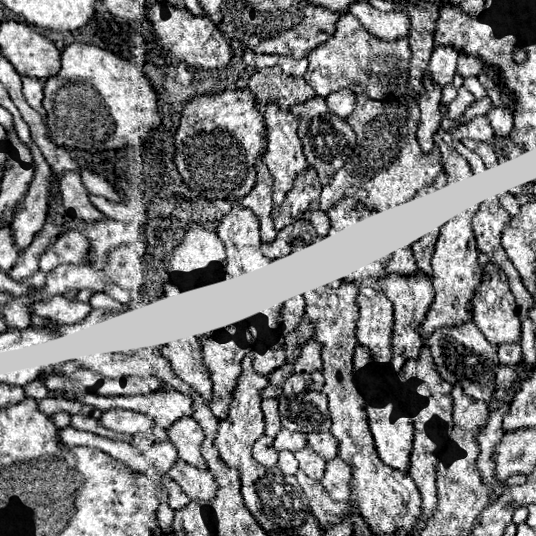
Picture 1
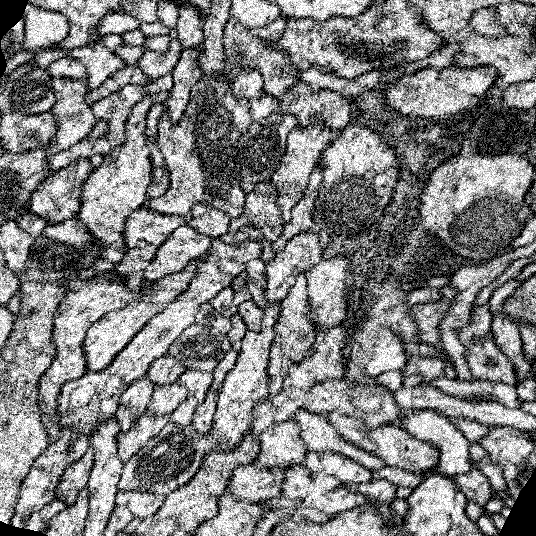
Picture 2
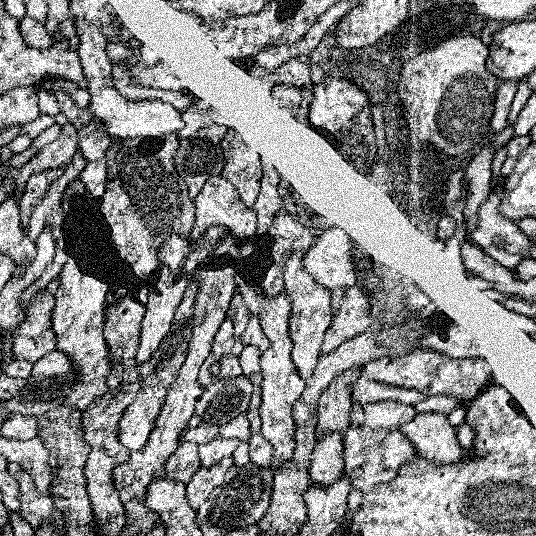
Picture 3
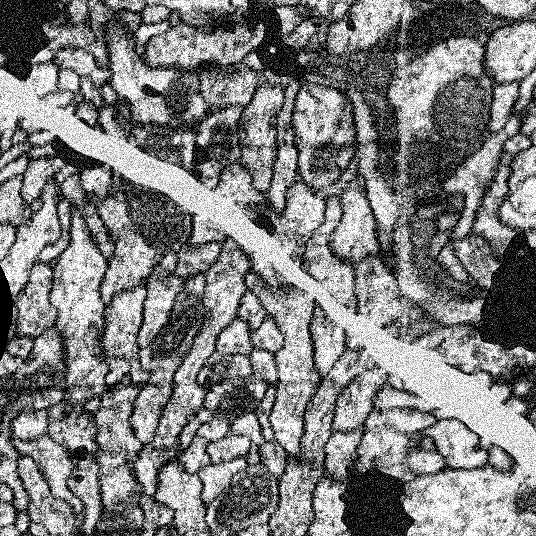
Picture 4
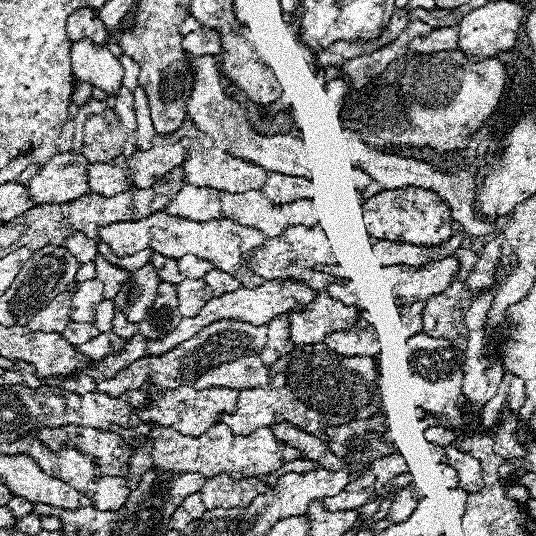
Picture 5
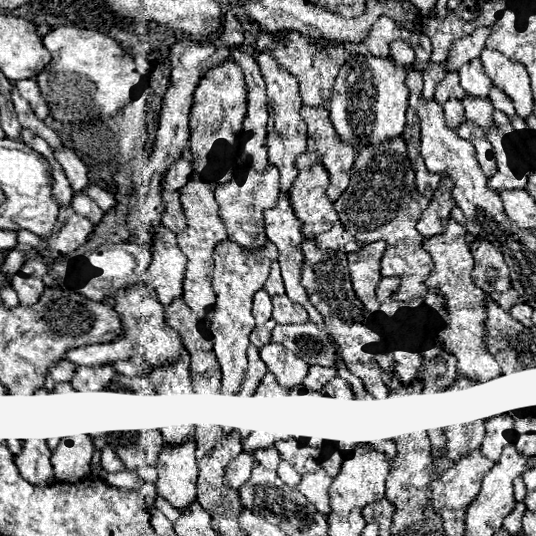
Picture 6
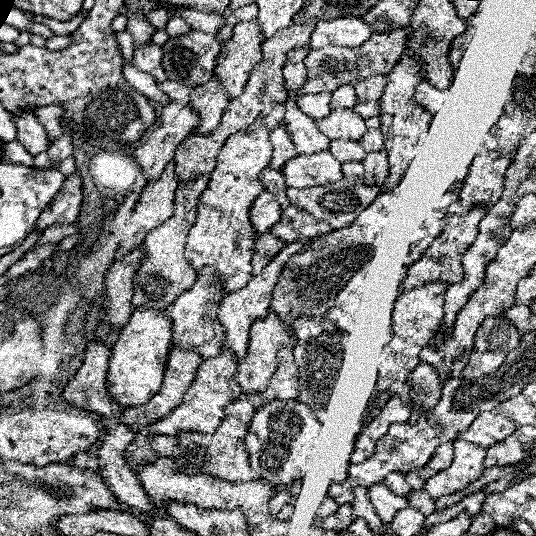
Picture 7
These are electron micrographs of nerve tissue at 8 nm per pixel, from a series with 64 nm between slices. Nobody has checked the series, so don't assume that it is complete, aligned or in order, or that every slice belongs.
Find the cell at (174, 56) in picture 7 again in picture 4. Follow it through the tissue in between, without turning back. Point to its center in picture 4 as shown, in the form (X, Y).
(378, 448)

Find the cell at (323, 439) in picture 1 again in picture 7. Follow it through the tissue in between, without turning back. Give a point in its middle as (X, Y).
(348, 150)

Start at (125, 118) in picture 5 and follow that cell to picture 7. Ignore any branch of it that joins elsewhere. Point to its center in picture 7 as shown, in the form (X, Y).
(149, 59)

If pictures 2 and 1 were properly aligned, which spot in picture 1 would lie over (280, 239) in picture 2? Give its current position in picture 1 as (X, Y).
(268, 220)

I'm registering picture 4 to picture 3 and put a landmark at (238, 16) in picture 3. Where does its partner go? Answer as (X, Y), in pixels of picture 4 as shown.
(221, 18)

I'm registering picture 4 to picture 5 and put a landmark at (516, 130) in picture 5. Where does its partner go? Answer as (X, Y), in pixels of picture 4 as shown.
(416, 18)

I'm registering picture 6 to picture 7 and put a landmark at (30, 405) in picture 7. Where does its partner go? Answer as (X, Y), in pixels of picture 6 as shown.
(139, 25)

